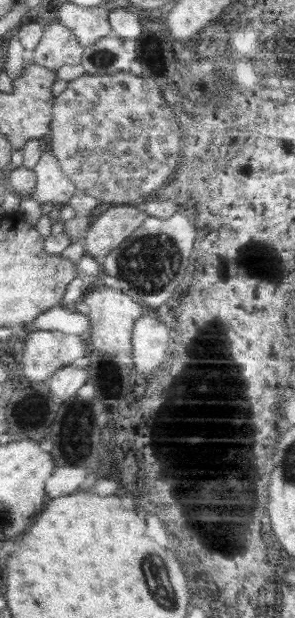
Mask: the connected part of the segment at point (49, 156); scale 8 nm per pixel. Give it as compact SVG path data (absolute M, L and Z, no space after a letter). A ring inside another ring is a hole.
M45 144L40 160L33 168L36 175L36 189L30 195L31 198L38 202L52 204L68 204L76 187L64 174L58 159L51 153L51 149Z

